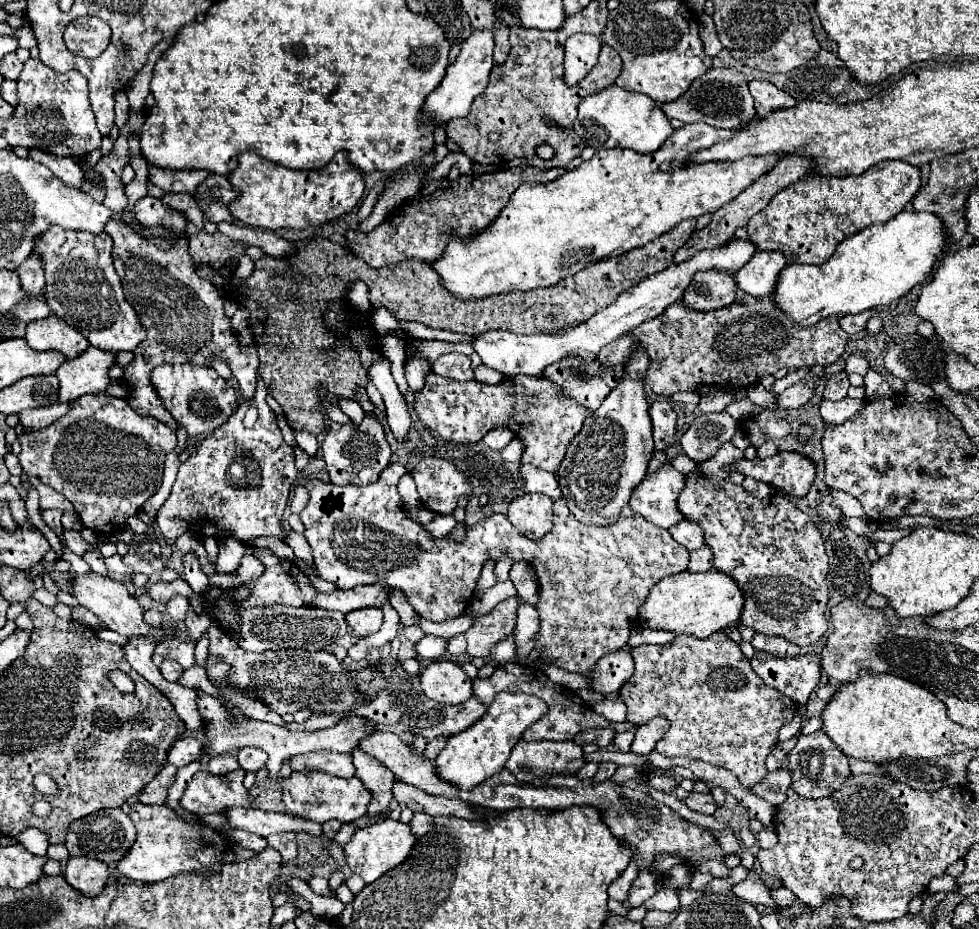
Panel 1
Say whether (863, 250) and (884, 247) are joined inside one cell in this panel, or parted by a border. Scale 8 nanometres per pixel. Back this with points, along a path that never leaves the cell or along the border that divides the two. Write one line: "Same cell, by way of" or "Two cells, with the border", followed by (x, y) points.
Same cell, by way of (872, 253)

